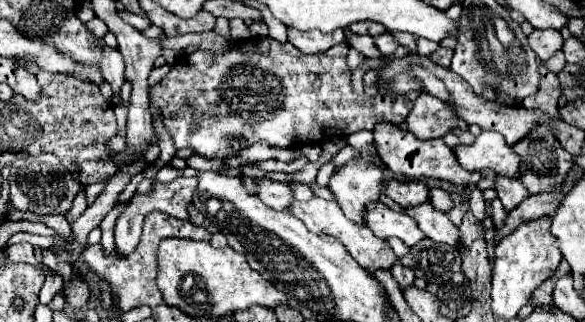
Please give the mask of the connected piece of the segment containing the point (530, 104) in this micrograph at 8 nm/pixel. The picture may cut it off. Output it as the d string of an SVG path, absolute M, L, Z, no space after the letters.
M541 66L541 86L539 86L537 94L525 98L521 102L521 106L527 108L527 110L541 110L541 112L549 114L549 118L557 118L559 120L559 114L557 114L559 96L561 96L561 88L559 88L557 76Z

